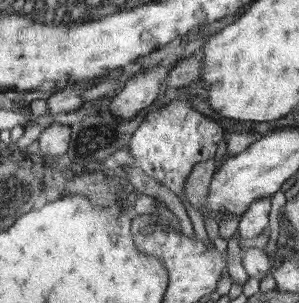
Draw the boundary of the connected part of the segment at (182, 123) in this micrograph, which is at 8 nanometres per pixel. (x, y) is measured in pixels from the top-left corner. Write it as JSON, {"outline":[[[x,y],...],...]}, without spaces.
{"outline":[[[183,95],[180,99],[171,100],[164,108],[146,114],[140,126],[134,131],[129,140],[129,151],[135,158],[136,168],[141,168],[146,174],[162,182],[175,194],[181,196],[197,240],[202,240],[206,246],[212,245],[205,229],[205,217],[186,198],[184,187],[192,169],[210,160],[216,154],[218,143],[225,135],[224,128],[214,120],[207,118],[198,110],[191,109],[190,101]]]}

